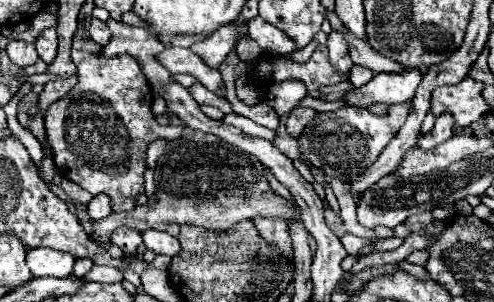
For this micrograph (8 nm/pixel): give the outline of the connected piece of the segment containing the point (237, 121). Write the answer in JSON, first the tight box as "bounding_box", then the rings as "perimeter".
{"bounding_box":[222,113,274,141],"perimeter":[[[228,113],[228,115],[222,117],[222,121],[234,125],[234,127],[238,127],[238,129],[250,133],[250,135],[258,135],[258,137],[268,139],[268,141],[274,139],[274,131],[270,131],[270,129],[266,129],[266,127],[262,127],[262,125],[256,125],[254,121],[246,119],[246,117],[240,117],[240,115],[234,115],[234,113]]]}

